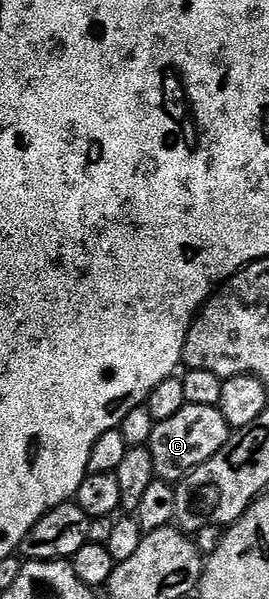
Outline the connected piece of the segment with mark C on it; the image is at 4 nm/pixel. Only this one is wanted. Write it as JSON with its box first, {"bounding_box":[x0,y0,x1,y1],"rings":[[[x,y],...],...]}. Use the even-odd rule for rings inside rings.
{"bounding_box":[146,403,233,485],"rings":[[[185,403],[182,409],[178,409],[178,413],[174,413],[174,417],[156,424],[154,433],[146,444],[154,457],[154,473],[157,479],[165,479],[173,485],[185,480],[192,471],[210,461],[226,445],[233,432],[226,417],[222,417],[219,407]]]}

